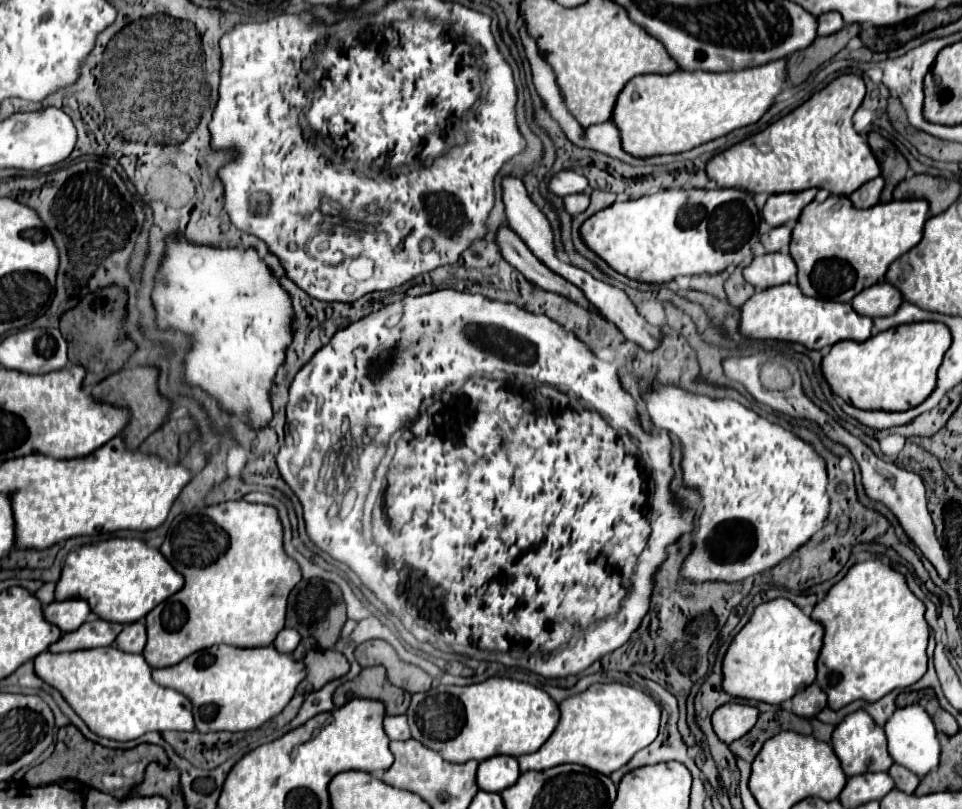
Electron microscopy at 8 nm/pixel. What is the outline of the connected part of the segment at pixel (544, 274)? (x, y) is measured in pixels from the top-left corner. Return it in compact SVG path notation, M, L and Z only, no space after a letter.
M500 228L498 234L498 246L504 252L504 258L518 270L522 272L532 284L548 290L548 292L556 292L556 294L564 294L566 298L572 298L574 302L580 302L580 306L588 306L590 310L594 310L588 300L584 298L584 294L580 294L580 290L570 284L568 280L560 278L556 272L548 270L532 252L530 248L508 228Z

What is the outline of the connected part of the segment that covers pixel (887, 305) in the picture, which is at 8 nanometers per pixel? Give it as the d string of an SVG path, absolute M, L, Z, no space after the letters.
M880 282L860 292L852 300L852 306L856 306L856 310L860 310L862 314L868 314L870 318L876 318L894 314L894 310L902 304L902 300L904 296L896 286L892 286L890 282Z

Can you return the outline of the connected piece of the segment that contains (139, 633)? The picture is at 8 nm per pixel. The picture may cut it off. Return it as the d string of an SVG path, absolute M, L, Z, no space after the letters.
M134 622L134 624L124 626L120 638L116 638L116 644L124 652L142 654L144 646L146 646L146 624L144 622Z

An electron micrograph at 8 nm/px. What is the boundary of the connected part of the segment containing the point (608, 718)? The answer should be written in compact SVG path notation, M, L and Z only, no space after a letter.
M620 682L592 684L588 690L560 702L560 726L556 734L552 734L536 754L520 756L520 770L548 770L558 764L574 762L590 770L612 774L658 736L660 716L662 710L658 702L640 688Z

